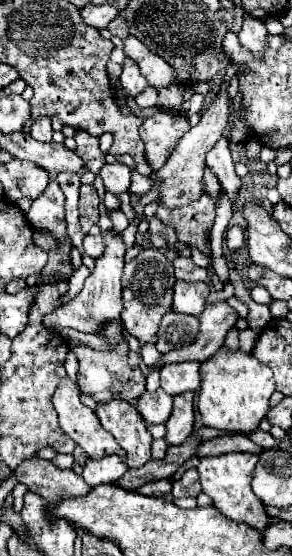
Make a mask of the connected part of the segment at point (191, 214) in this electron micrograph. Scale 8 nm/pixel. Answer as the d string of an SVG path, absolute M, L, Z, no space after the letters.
M208 194L176 210L158 206L156 212L156 218L162 220L162 224L176 228L176 234L182 242L186 242L186 236L188 236L188 244L190 244L190 234L192 234L192 246L198 248L208 258L212 256L212 250L208 244L208 232L212 230L214 216L216 216L216 206Z

